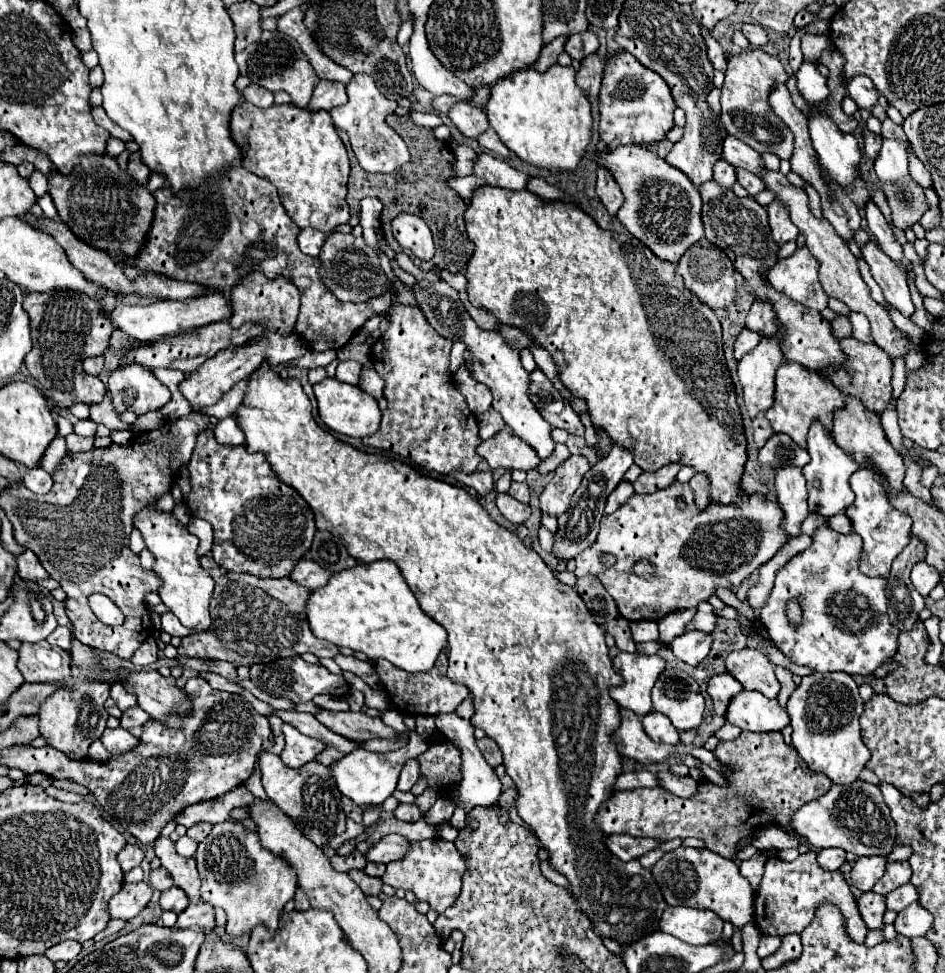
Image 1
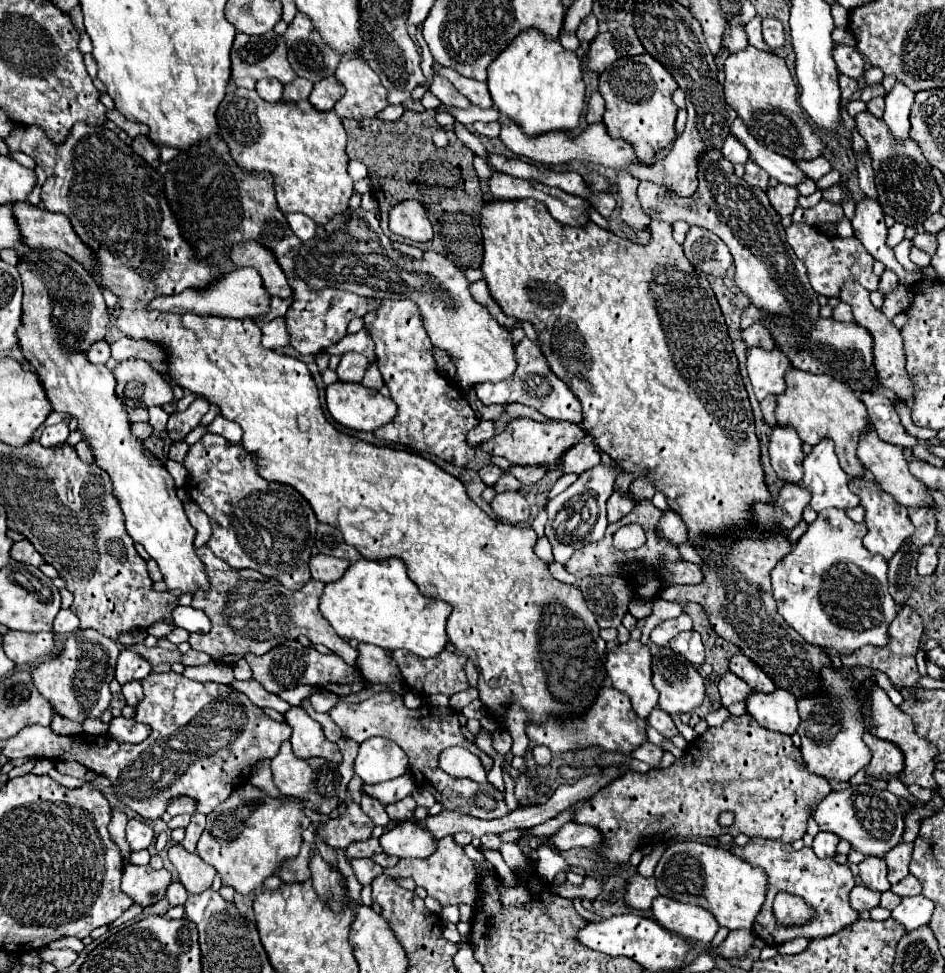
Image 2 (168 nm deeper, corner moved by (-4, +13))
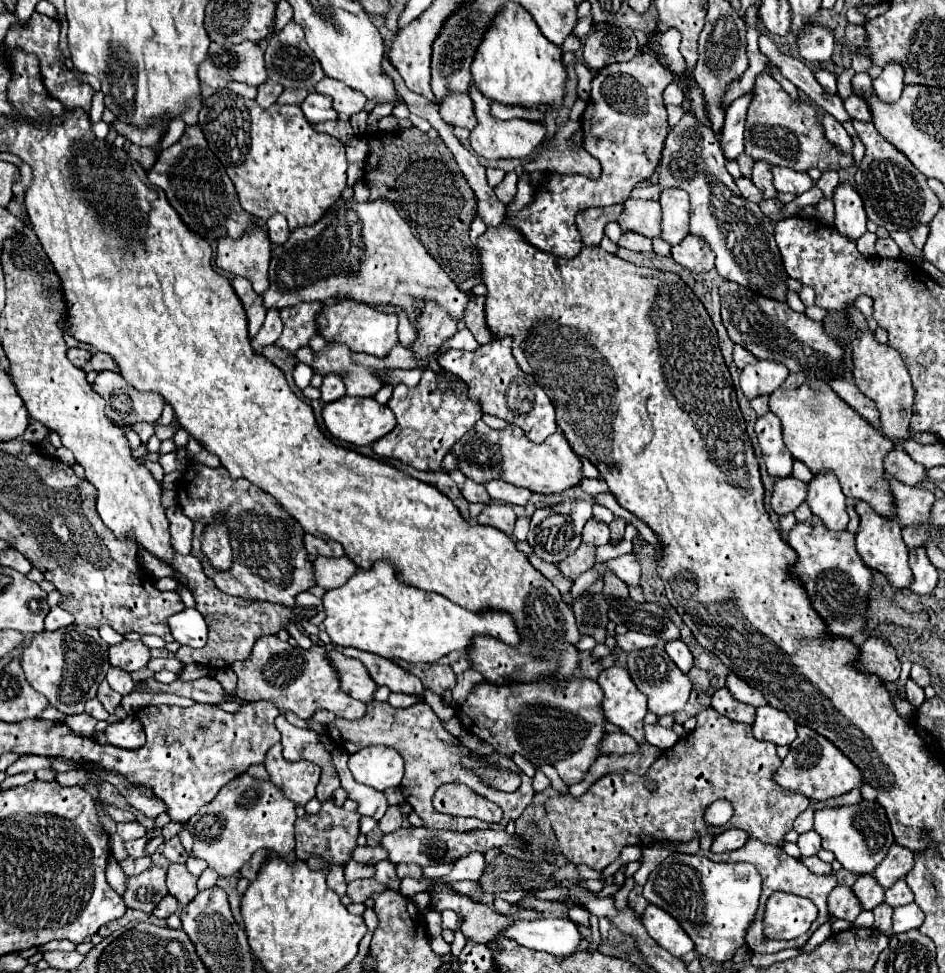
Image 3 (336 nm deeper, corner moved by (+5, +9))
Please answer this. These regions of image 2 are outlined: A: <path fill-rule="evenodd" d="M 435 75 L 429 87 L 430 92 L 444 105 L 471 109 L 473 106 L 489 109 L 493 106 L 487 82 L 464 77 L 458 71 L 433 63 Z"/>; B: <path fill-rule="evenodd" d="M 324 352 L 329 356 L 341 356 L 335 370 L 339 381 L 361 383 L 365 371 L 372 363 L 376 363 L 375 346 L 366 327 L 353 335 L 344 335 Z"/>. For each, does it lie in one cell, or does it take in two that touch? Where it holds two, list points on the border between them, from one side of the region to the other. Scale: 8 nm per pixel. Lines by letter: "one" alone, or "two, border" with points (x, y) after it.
A: two, border (435, 74), (445, 78), (473, 105)
B: two, border (340, 355), (348, 351), (359, 352), (371, 363)

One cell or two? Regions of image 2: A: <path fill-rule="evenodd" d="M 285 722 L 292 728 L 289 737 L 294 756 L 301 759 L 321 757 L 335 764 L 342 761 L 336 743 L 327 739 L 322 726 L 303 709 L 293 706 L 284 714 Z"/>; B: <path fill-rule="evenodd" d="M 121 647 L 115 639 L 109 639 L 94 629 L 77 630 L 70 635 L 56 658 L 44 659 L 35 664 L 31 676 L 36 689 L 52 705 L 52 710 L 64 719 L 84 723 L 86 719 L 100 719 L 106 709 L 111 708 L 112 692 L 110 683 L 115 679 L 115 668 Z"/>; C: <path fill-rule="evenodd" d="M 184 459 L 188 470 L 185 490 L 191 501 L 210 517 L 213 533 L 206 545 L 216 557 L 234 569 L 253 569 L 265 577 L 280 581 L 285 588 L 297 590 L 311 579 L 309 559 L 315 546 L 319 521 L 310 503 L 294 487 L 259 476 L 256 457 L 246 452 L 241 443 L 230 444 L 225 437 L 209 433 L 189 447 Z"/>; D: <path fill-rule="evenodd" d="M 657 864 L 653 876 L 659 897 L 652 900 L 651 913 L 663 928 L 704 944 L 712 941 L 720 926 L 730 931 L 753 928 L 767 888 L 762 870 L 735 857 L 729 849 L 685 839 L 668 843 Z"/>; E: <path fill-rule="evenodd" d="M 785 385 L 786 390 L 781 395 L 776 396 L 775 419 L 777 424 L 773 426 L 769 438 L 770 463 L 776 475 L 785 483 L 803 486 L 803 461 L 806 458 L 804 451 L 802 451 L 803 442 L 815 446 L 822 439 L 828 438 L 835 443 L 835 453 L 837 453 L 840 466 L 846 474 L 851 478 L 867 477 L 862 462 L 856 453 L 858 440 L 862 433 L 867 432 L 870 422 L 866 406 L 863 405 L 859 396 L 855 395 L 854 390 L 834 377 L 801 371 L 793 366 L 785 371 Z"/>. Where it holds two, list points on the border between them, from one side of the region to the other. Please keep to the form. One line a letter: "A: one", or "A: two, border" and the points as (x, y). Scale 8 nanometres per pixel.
A: one
B: one
C: one
D: two, border (659, 896), (664, 895), (706, 908), (713, 914), (713, 917), (720, 925)
E: two, border (777, 424), (790, 427), (803, 441)

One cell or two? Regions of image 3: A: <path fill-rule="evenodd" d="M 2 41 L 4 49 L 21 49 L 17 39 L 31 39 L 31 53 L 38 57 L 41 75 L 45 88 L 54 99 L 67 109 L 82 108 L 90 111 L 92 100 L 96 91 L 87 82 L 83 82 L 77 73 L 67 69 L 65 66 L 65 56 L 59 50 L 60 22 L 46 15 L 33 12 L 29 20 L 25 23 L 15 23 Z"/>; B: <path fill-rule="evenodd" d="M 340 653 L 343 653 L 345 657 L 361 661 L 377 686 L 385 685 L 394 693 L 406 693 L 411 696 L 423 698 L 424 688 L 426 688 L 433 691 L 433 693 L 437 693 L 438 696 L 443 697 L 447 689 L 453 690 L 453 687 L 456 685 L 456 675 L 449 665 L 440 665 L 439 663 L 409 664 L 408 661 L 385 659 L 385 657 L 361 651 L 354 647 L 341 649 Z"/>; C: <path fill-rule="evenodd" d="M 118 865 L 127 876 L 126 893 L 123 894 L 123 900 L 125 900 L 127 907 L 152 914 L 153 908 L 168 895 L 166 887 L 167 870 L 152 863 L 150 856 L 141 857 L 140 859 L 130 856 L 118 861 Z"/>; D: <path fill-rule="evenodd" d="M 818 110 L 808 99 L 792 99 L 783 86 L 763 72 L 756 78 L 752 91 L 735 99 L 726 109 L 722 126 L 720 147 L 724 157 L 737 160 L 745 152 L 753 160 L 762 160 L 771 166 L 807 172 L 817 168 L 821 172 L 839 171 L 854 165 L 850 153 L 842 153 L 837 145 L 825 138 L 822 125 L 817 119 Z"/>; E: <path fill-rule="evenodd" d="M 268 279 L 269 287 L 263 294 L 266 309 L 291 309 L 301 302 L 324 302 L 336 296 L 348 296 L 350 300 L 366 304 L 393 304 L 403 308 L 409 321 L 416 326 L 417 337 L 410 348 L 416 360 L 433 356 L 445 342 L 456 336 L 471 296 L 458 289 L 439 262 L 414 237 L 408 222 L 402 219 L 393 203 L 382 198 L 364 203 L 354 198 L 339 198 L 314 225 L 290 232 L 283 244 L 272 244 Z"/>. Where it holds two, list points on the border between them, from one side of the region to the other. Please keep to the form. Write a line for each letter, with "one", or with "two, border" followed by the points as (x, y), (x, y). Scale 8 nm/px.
A: one
B: two, border (395, 662), (405, 671), (416, 676), (424, 687)
C: two, border (151, 862), (147, 868), (127, 878)
D: two, border (752, 91), (752, 98), (749, 102), (743, 132), (744, 151)
E: two, border (460, 323), (437, 302), (417, 299), (413, 303), (416, 325)

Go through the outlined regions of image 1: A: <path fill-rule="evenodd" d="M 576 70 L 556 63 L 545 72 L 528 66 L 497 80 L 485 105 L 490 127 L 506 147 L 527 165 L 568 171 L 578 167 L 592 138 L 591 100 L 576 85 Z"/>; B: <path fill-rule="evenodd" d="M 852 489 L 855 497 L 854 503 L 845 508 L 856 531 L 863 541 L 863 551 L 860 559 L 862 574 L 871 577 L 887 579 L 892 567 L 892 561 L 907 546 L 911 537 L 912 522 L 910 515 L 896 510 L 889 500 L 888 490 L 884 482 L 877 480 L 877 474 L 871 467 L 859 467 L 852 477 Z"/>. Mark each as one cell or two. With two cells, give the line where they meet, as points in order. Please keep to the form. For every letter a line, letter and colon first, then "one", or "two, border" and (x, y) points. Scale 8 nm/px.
A: one
B: one

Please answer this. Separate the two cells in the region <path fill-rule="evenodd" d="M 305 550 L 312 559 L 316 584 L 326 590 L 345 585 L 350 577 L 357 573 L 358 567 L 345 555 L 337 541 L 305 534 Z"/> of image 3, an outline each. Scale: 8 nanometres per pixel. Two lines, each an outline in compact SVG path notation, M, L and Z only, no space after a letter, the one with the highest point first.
M305 534L303 541L305 550L307 550L307 554L309 554L311 559L318 556L336 558L345 555L343 547L337 541L311 534Z
M347 555L342 557L318 556L312 559L316 584L326 590L345 585L357 573L358 567Z

